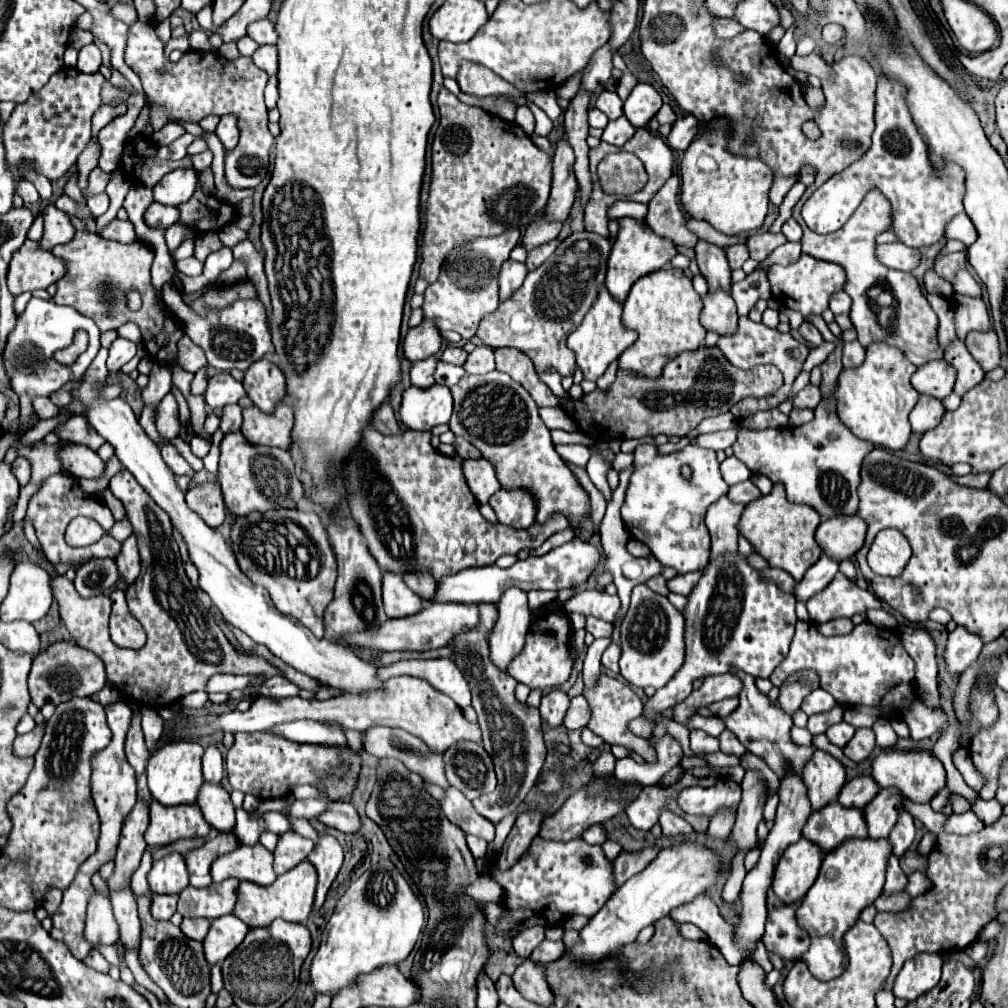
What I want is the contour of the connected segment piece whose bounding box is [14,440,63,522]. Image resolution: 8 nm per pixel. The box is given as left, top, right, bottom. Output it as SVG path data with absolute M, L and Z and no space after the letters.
M40 440L40 442L32 442L32 444L26 444L26 446L18 448L18 456L30 458L32 480L20 490L20 500L18 500L16 510L14 510L14 522L24 520L30 496L42 486L42 480L46 480L48 476L52 476L56 472L58 450L62 450L62 445L62 441L58 444L46 444L44 440Z

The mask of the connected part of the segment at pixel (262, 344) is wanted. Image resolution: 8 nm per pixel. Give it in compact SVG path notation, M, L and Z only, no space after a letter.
M258 298L256 300L238 300L224 310L212 310L206 318L200 318L198 314L194 314L194 316L196 316L194 320L182 322L184 332L198 346L204 348L208 364L218 370L224 370L224 372L242 370L244 372L250 368L250 364L264 358L268 352L274 352L266 310Z

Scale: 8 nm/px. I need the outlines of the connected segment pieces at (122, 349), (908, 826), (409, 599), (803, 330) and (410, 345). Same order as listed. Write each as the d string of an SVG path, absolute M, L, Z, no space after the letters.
M116 338L110 346L110 356L106 362L108 372L120 372L120 368L136 356L136 348L138 348L136 342L126 340L126 338Z
M906 810L900 812L898 822L896 822L894 830L890 832L888 840L890 840L896 856L902 856L910 848L910 844L914 842L914 818Z
M384 572L382 578L382 600L388 618L412 616L422 610L422 600L414 594L396 572Z
M802 322L802 326L798 328L798 332L800 332L802 338L804 338L806 342L810 342L812 346L820 346L820 344L822 344L822 334L820 334L818 328L812 326L810 322Z
M426 320L406 334L402 344L404 358L410 362L424 360L426 356L434 356L440 350L440 344L442 344L442 336L436 324L432 320Z

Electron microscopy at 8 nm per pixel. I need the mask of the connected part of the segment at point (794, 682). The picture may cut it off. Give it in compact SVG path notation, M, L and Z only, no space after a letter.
M794 672L794 676L786 678L786 684L780 686L780 696L778 696L778 704L784 712L794 714L802 700L816 690L818 684L818 674L814 672Z

